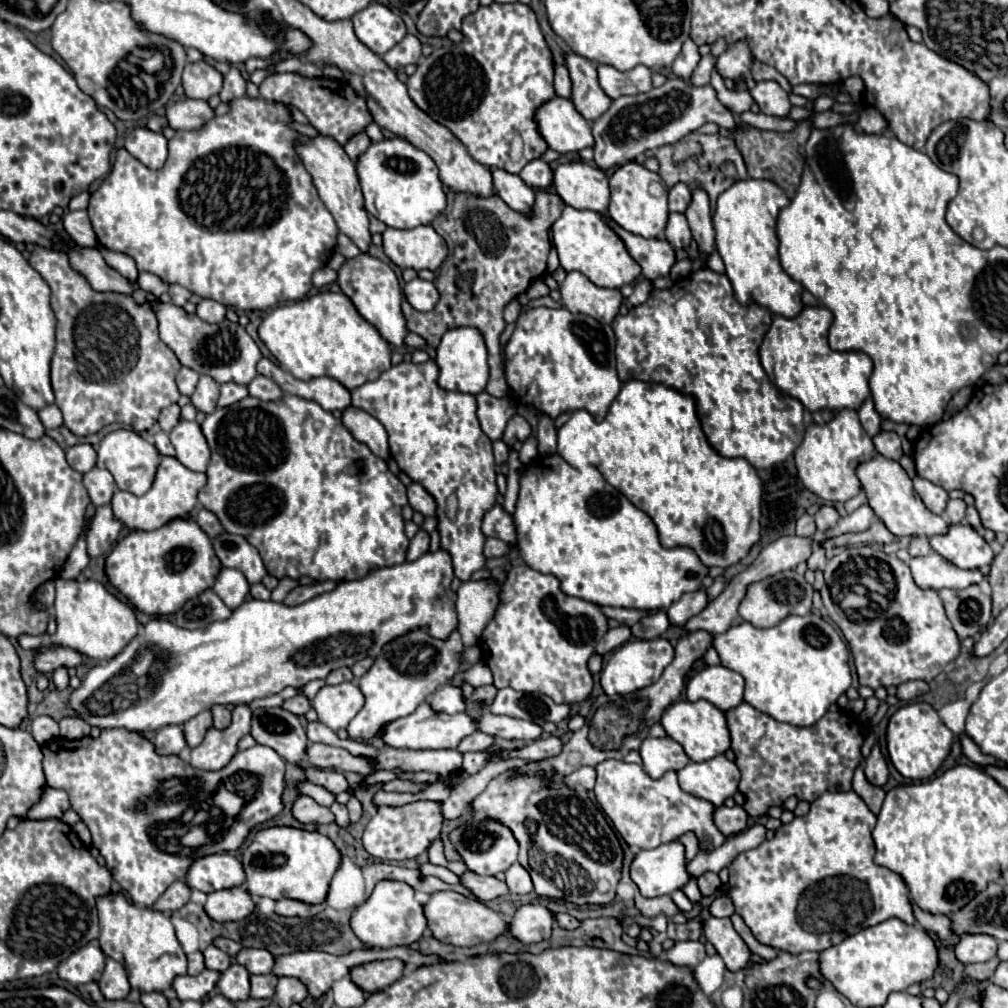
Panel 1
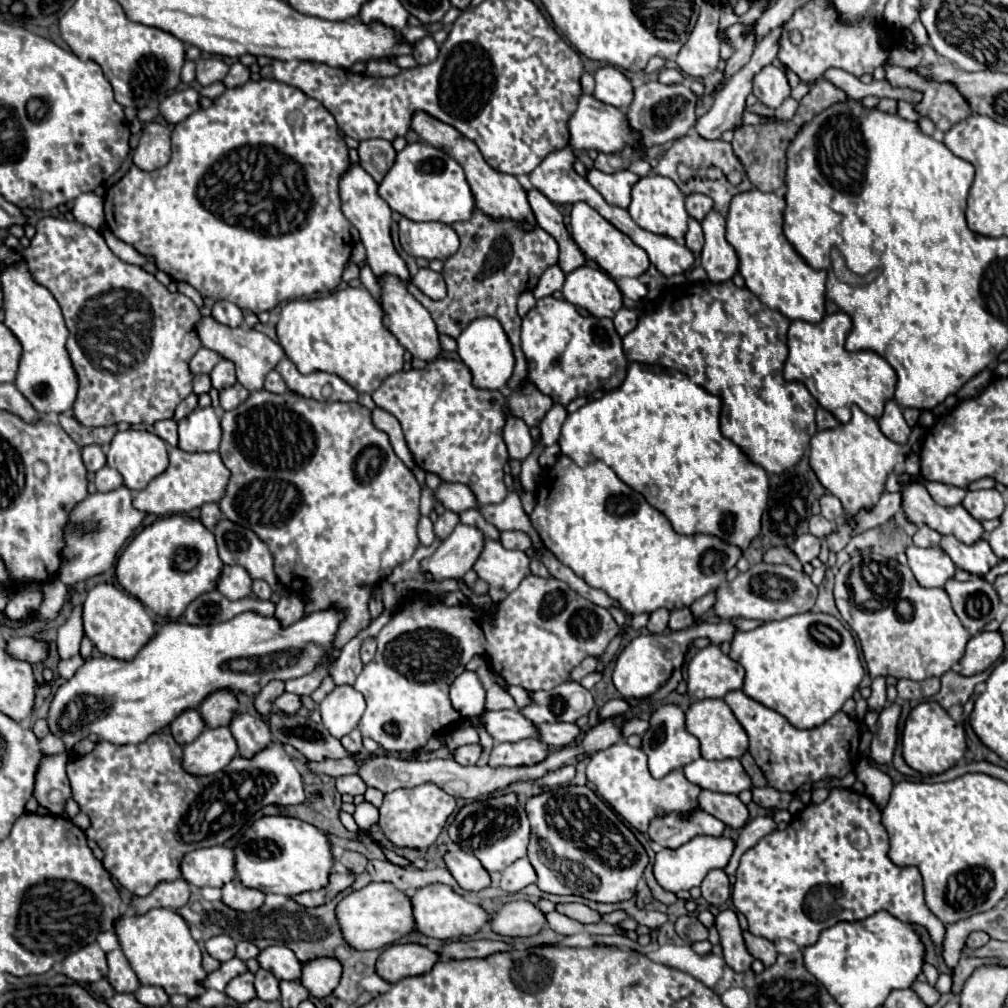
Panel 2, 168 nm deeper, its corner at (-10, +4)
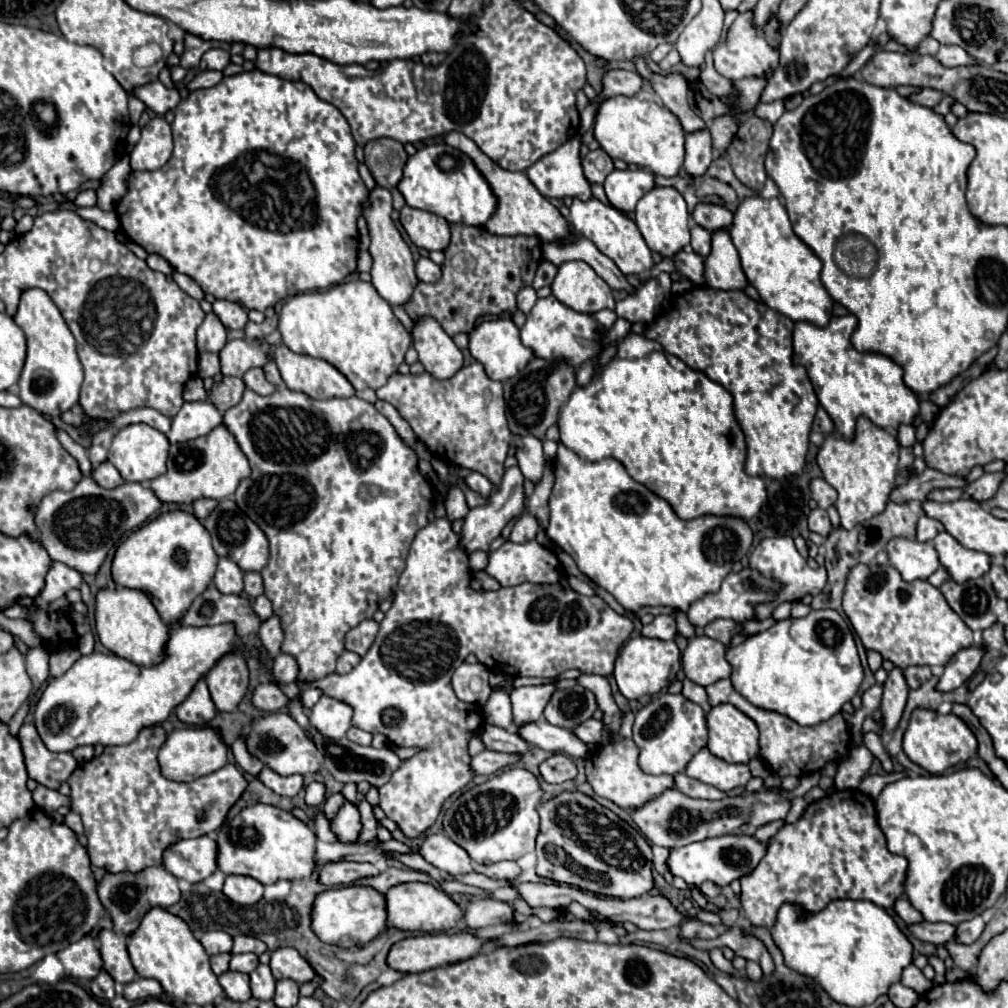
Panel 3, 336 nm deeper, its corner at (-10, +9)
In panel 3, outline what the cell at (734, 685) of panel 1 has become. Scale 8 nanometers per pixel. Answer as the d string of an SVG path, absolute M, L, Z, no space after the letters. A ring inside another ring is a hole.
M706 635L688 639L688 647L682 653L682 669L686 677L702 687L730 677L732 667L724 657L726 647Z

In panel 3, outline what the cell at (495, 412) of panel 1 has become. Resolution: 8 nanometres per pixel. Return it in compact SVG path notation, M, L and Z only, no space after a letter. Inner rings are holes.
M526 435L526 437L514 437L514 445L516 445L516 459L520 471L528 481L536 485L542 479L542 471L546 465L542 455L542 443L536 437Z

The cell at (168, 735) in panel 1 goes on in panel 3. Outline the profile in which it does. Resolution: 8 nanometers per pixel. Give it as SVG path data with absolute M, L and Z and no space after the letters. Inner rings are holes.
M202 677L192 689L192 693L186 697L186 701L176 707L176 715L182 723L188 725L204 725L216 715L216 707L208 691L206 677Z

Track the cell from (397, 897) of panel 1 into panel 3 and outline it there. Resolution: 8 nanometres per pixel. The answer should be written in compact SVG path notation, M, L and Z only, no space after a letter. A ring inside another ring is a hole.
M360 885L322 891L318 893L318 897L314 897L312 929L324 943L330 945L338 945L346 949L354 945L364 945L386 929L384 895L374 891L372 887L360 887Z

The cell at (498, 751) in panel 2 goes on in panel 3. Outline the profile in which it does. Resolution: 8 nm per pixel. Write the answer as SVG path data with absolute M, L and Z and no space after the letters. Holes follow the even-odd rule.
M482 751L472 757L470 769L474 769L474 775L494 775L498 769L504 769L516 761L518 761L516 755L498 753L498 751Z

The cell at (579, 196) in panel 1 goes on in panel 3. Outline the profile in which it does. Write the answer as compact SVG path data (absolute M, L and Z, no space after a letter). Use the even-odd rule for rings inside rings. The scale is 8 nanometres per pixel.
M614 169L604 181L610 205L626 213L632 213L636 203L654 187L656 187L654 173L646 169L624 169L624 171Z

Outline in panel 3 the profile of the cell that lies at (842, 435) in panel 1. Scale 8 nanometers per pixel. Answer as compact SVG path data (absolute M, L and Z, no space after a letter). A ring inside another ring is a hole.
M866 417L858 419L854 441L828 437L818 451L818 465L824 479L836 489L836 509L844 529L852 529L858 523L876 517L886 509L892 487L896 485L896 467L898 467L898 441L892 433L874 427Z

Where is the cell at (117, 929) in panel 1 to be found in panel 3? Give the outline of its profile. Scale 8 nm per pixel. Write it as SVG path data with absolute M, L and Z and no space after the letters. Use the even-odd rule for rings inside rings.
M154 907L144 915L138 929L128 939L128 953L140 977L152 977L160 981L162 989L176 999L182 999L182 1003L204 1007L214 1005L216 999L224 997L224 989L210 969L210 957L206 955L204 947L198 939L194 939L188 925L166 909Z

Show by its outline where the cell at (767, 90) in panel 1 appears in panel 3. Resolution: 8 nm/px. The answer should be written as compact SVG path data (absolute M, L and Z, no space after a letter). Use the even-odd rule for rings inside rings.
M746 11L736 17L736 21L728 29L726 41L718 43L712 49L712 55L716 61L716 71L730 81L738 81L744 77L768 77L778 65L778 51L774 51L754 27L754 11Z

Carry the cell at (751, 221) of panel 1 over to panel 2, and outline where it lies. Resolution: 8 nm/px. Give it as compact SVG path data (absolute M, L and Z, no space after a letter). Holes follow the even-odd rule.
M748 190L746 194L736 194L730 202L726 240L734 246L740 260L740 274L752 294L758 296L762 304L772 310L782 312L788 320L820 322L824 318L824 284L826 272L812 270L794 246L782 234L782 214L786 200L774 192Z

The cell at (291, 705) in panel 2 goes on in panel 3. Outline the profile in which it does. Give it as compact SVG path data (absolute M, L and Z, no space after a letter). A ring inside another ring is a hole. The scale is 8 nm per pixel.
M262 683L252 691L252 705L258 711L280 711L286 703L288 697L274 683Z

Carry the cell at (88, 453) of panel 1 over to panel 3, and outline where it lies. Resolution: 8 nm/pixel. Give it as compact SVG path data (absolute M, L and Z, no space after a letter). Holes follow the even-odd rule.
M92 445L92 447L88 449L88 457L90 457L92 467L96 469L100 463L106 461L106 449L104 449L102 445Z

